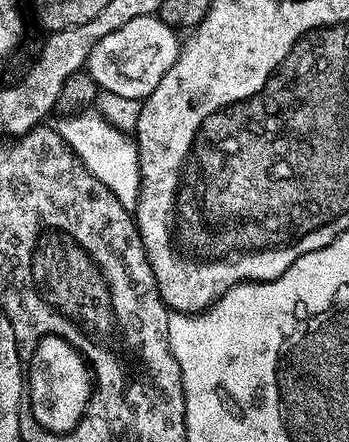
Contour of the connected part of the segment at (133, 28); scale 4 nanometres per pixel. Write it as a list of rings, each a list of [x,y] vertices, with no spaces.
[[[159,16],[130,19],[126,27],[118,27],[118,31],[96,43],[88,56],[86,71],[101,90],[125,96],[126,99],[141,100],[158,87],[162,75],[166,75],[176,62],[182,48],[181,38],[176,37],[179,37],[177,30],[160,20]]]

